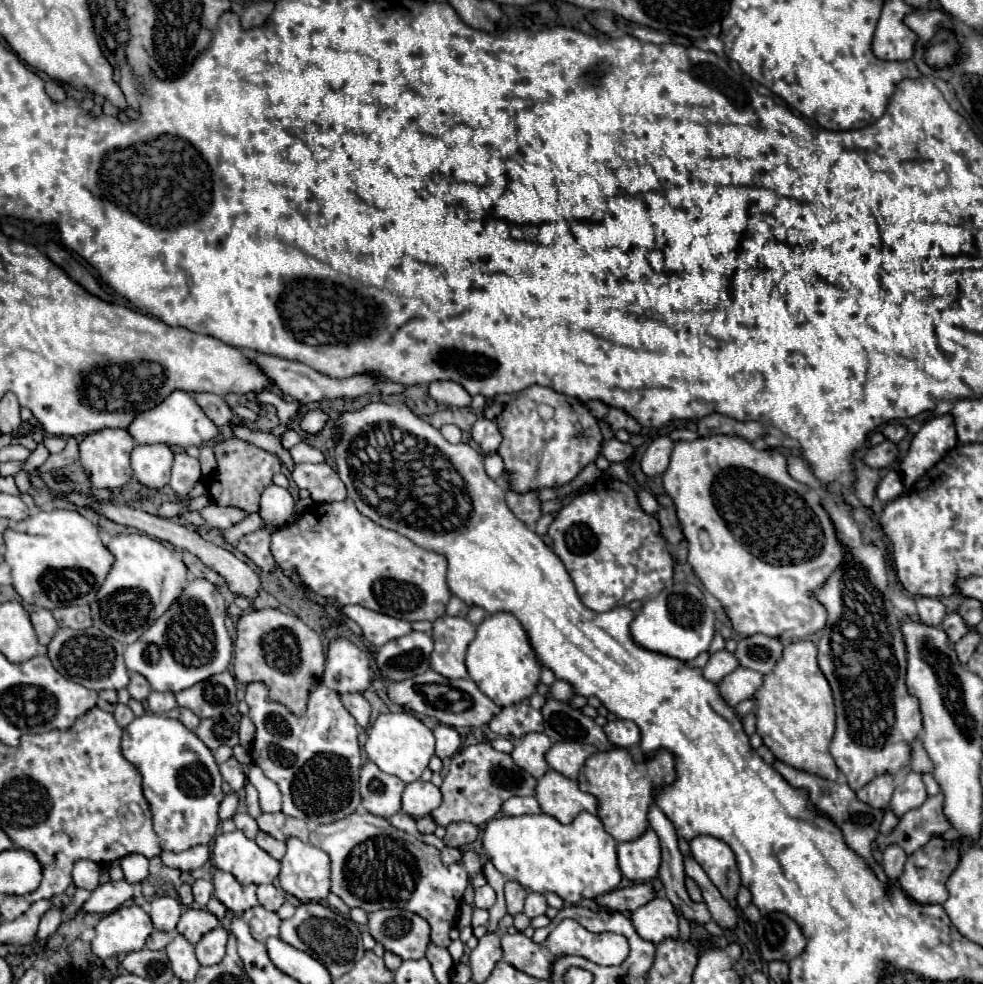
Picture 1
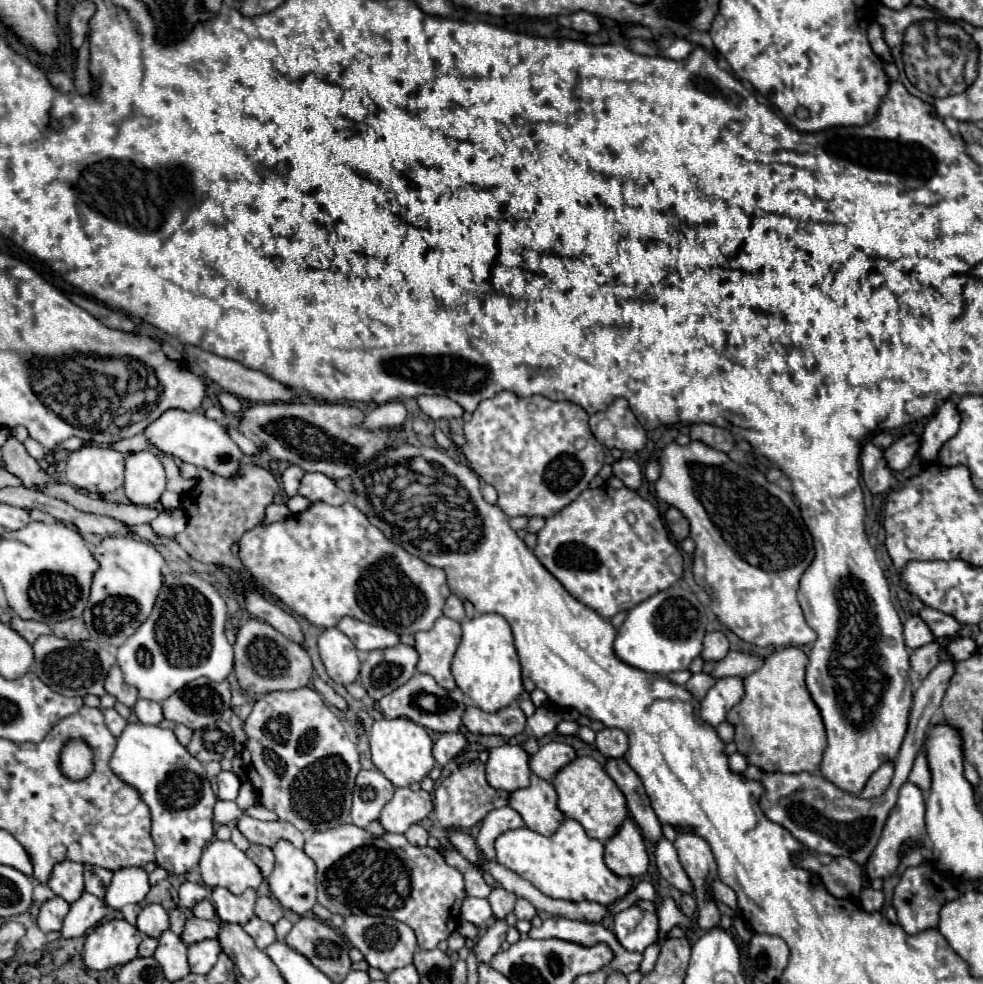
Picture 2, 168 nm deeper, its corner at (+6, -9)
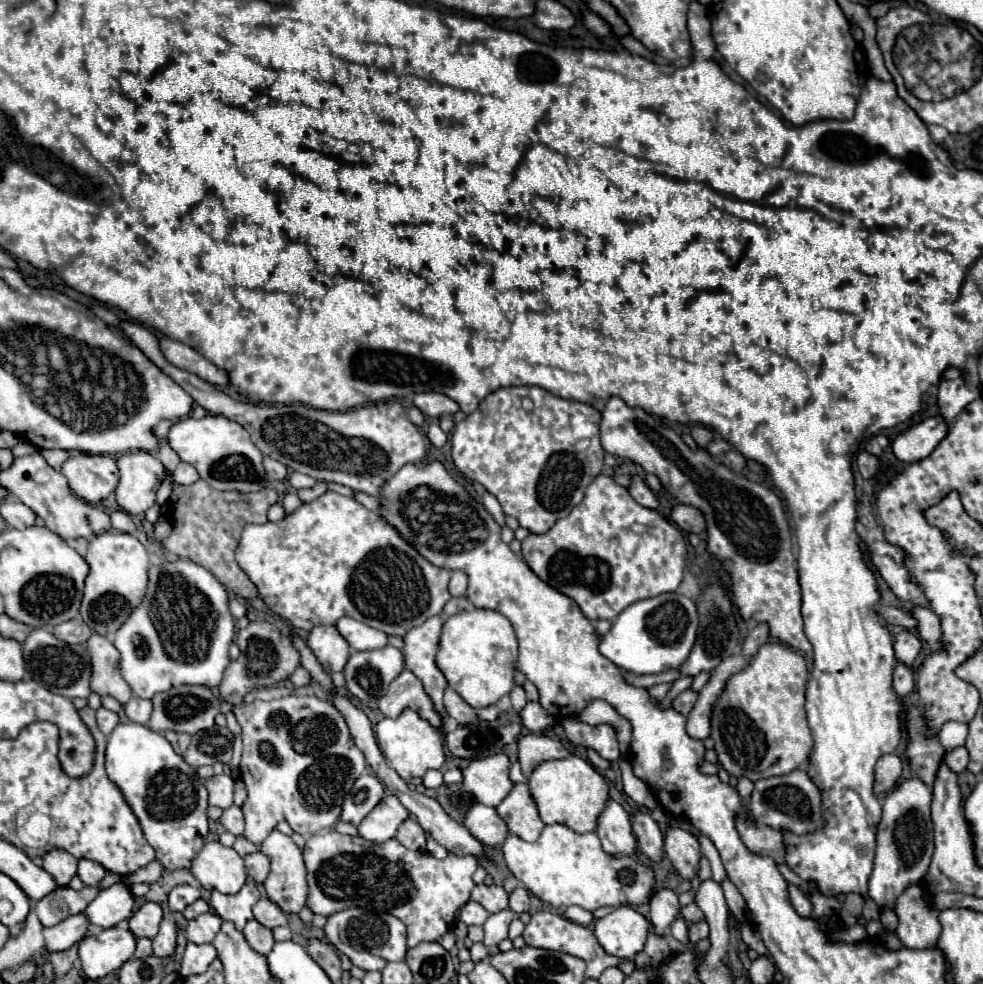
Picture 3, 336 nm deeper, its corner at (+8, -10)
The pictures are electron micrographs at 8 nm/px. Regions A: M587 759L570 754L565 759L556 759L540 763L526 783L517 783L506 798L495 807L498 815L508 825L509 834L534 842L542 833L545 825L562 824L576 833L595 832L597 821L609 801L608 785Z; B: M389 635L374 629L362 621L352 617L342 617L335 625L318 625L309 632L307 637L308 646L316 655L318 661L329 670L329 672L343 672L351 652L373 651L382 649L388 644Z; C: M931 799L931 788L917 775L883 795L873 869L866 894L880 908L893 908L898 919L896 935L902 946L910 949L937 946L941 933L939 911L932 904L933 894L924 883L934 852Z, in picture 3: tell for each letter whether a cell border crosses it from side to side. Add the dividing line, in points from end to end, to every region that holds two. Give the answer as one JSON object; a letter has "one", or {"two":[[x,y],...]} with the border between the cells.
{"A":{"two":[[527,782],[539,817],[545,824]]},"B":{"two":[[335,625],[343,638],[352,650]]},"C":{"two":[[923,882],[911,883],[895,899],[893,907]]}}

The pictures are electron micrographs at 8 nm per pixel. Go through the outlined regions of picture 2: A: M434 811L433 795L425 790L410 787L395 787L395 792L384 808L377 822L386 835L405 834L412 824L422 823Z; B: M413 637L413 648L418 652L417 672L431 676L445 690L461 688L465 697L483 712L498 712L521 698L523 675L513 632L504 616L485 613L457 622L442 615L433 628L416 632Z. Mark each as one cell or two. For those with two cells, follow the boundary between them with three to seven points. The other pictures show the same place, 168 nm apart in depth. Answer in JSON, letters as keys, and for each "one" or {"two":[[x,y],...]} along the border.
{"A":"one","B":{"two":[[459,622],[461,635],[450,663],[450,671],[456,687]]}}

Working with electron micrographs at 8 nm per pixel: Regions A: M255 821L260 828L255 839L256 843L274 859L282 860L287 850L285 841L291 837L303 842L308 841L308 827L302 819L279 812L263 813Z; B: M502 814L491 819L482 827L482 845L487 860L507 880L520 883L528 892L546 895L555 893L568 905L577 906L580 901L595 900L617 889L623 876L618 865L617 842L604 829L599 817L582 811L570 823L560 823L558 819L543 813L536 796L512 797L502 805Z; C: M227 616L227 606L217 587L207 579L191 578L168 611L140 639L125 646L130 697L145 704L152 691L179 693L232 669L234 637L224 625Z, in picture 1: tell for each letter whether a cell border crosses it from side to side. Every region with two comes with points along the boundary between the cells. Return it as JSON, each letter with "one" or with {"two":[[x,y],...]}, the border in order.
{"A":{"two":[[260,831],[267,832],[284,842]]},"B":{"two":[[502,813],[510,815],[542,813]]},"C":{"two":[[129,674],[131,672],[141,674],[147,680],[152,690]]}}

